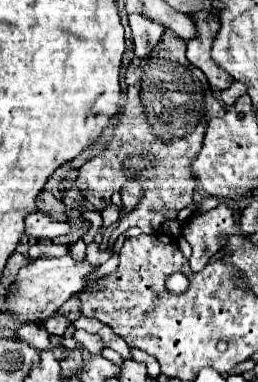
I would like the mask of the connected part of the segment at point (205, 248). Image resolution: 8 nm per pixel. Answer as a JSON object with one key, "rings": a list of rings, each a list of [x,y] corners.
{"rings":[[[220,204],[206,214],[188,220],[182,228],[182,236],[192,247],[192,255],[188,261],[194,272],[204,270],[208,260],[222,249],[222,239],[228,234],[242,234],[234,222],[232,210],[226,204]]]}

